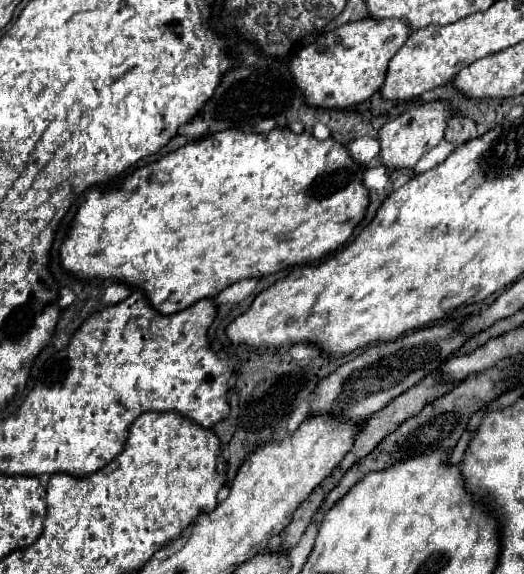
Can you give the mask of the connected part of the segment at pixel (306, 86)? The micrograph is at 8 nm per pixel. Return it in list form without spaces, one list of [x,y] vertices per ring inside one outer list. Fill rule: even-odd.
[[[367,17],[361,21],[345,23],[329,33],[321,33],[311,45],[301,49],[299,55],[295,55],[291,59],[289,69],[309,105],[317,105],[323,109],[345,109],[345,107],[351,107],[351,105],[357,105],[357,103],[369,99],[375,91],[381,89],[385,75],[387,75],[389,61],[405,45],[409,33],[411,33],[411,29],[407,29],[407,21],[399,21],[399,19],[373,21],[371,17]]]

